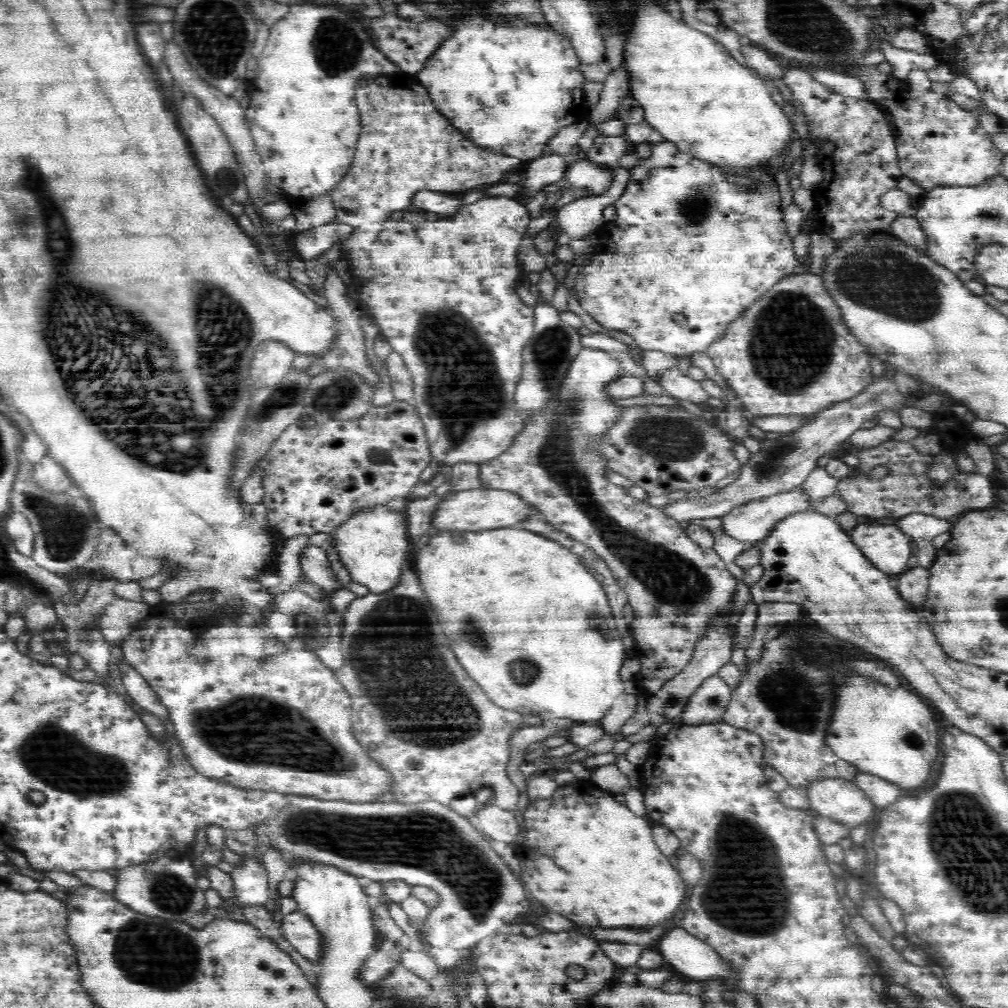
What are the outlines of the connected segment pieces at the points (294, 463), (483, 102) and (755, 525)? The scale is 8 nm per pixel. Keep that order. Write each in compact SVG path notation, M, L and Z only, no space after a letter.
M395 399L386 406L372 406L369 411L360 416L360 418L354 418L354 420L328 420L328 422L320 422L314 424L314 426L304 426L302 423L296 425L288 425L282 434L278 435L278 438L274 440L274 444L264 457L264 494L262 498L263 504L267 508L266 514L270 517L272 523L276 523L278 527L278 533L283 540L290 538L297 534L314 534L315 532L332 533L335 529L338 529L344 522L348 522L354 514L358 513L358 510L370 509L384 505L388 500L395 496L410 497L412 495L412 487L419 480L419 474L423 469L431 463L432 456L430 449L427 445L426 435L423 433L422 421L418 417L415 406L411 402Z
M472 11L417 77L428 87L432 100L438 102L434 105L442 114L450 114L470 138L478 138L482 146L494 146L494 150L506 150L506 154L536 160L547 153L548 140L562 126L588 120L590 107L583 98L584 78L579 66L570 42L553 30L544 32L525 22L498 23L493 17Z
M798 485L787 491L771 494L767 497L749 500L739 507L733 508L724 519L724 527L728 534L734 538L742 540L752 540L754 542L763 542L770 535L772 530L776 529L778 524L781 524L794 516L794 514L804 514L813 510L812 497L806 493L804 485Z

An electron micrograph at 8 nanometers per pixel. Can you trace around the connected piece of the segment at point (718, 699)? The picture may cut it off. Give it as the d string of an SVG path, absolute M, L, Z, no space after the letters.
M718 675L706 678L687 698L682 722L694 725L722 720L731 696L730 686Z

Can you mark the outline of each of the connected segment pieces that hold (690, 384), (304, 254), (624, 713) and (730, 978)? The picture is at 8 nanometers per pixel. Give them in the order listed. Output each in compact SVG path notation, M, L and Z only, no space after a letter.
M678 368L668 370L661 379L662 388L666 393L684 400L688 404L700 406L700 404L706 404L710 400L708 392L702 389L700 381L692 379Z
M332 217L318 226L294 232L294 245L303 260L310 260L329 249L337 240L336 228L341 220Z
M619 692L607 711L596 721L597 727L606 735L619 734L635 704L635 695Z
M672 928L662 940L660 940L660 952L669 962L674 970L681 975L688 975L691 979L709 979L716 977L723 982L723 990L736 994L740 980L742 980L742 969L732 961L728 961L714 950L712 946L707 945L704 941L690 936L689 932L682 928Z

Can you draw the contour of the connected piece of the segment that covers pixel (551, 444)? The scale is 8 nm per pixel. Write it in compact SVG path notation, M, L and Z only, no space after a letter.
M582 347L578 354L570 361L565 373L559 380L555 391L539 406L530 411L530 416L523 420L522 426L518 432L514 435L511 443L494 458L486 459L478 463L478 480L482 487L487 489L504 489L514 491L522 498L528 499L532 503L538 505L540 509L540 515L543 520L548 524L554 526L556 530L564 532L566 536L574 538L576 542L582 542L584 546L587 546L590 550L593 550L604 561L607 568L611 572L611 576L616 581L618 588L622 590L623 594L628 600L628 606L632 606L632 614L634 614L634 620L630 624L629 632L632 634L632 640L634 640L635 649L638 650L639 656L636 656L636 660L640 662L640 671L634 674L633 682L639 688L642 693L653 694L657 690L660 690L666 682L669 682L678 672L681 672L682 668L686 666L688 659L694 650L694 642L698 640L700 633L704 632L704 626L716 618L718 612L722 610L730 610L732 607L732 596L735 592L736 580L731 575L730 571L726 570L724 561L719 557L717 552L708 546L708 548L702 548L700 544L697 544L688 537L688 534L684 531L685 524L678 519L672 517L666 509L652 505L648 501L634 497L628 493L628 489L623 486L612 483L606 474L610 471L608 466L608 459L606 455L602 453L602 440L604 436L610 432L610 428L614 428L616 424L623 418L625 414L624 410L628 403L623 400L619 400L614 395L608 393L608 388L612 382L616 382L622 377L622 368L620 368L620 361L616 356L610 354L606 350L599 348L584 348Z

